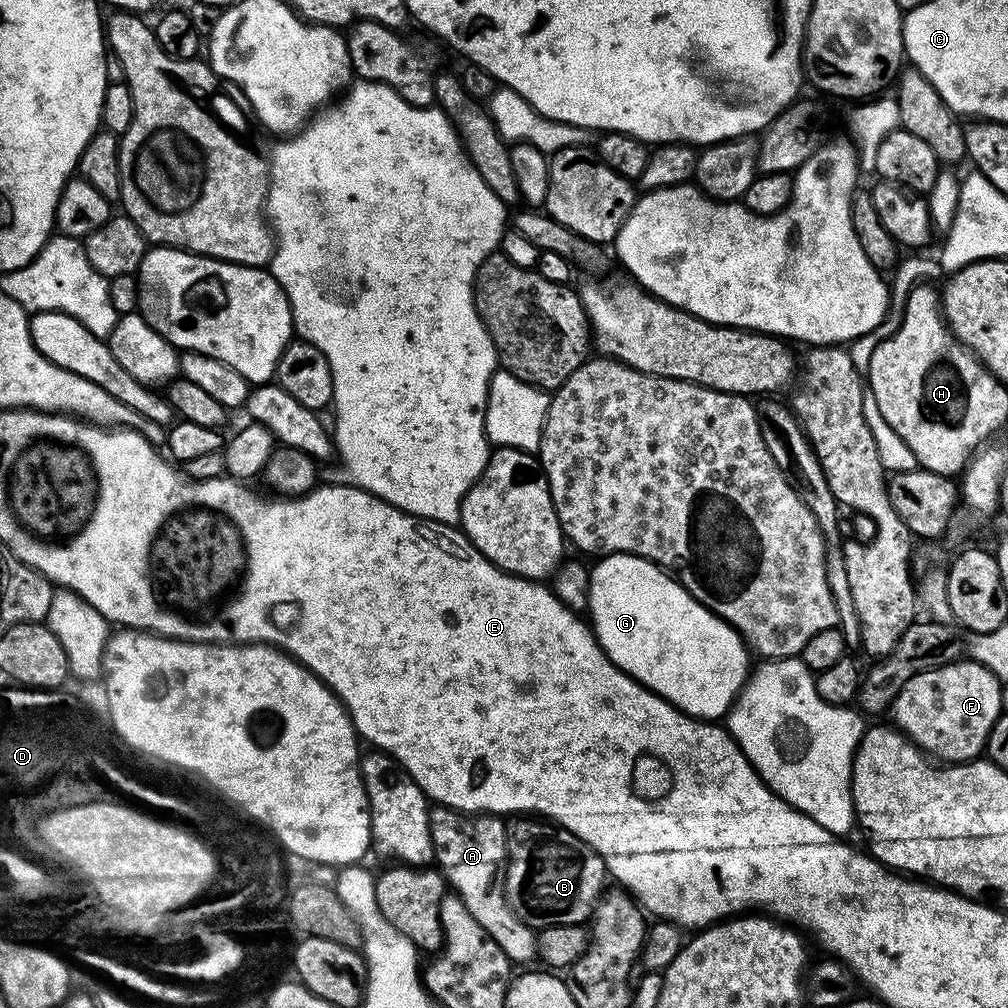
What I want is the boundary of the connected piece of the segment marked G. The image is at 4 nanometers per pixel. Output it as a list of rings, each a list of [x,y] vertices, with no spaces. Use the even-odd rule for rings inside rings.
[[[615,552],[612,556],[599,557],[595,563],[590,568],[590,624],[607,656],[632,679],[652,692],[657,692],[688,716],[709,722],[727,717],[750,676],[750,652],[743,636],[705,604],[699,604],[680,585],[675,575],[669,574],[650,560],[643,560],[641,556],[629,556],[627,552]]]

